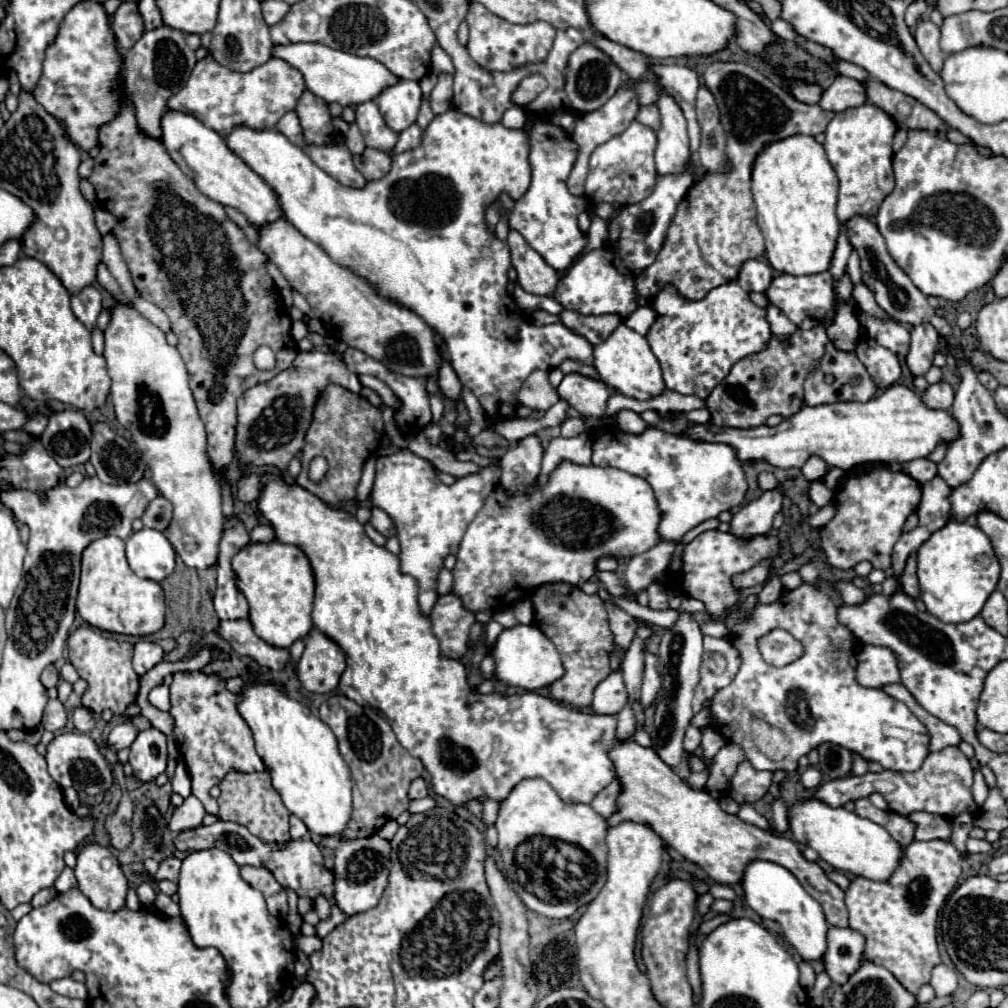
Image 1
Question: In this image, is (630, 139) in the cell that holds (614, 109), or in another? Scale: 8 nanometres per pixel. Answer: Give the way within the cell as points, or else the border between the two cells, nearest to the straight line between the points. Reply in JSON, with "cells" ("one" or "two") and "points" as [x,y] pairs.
{"cells":"two","points":[[585,196],[585,182],[589,171],[590,155],[596,147],[606,143],[612,137],[622,134],[630,126],[630,123],[635,120]]}

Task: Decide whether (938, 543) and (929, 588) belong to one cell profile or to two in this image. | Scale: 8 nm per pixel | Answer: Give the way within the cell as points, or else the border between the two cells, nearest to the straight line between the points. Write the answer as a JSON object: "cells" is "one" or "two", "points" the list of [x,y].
{"cells":"one","points":[[939,582]]}

